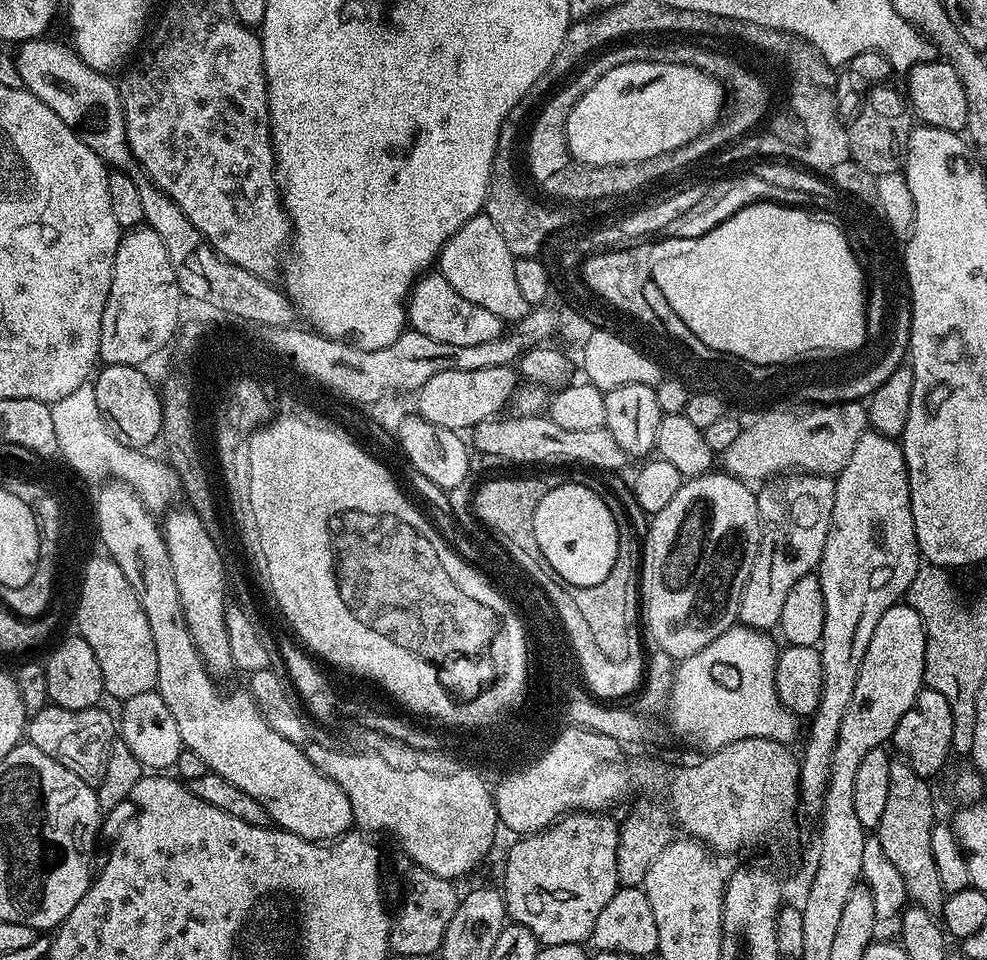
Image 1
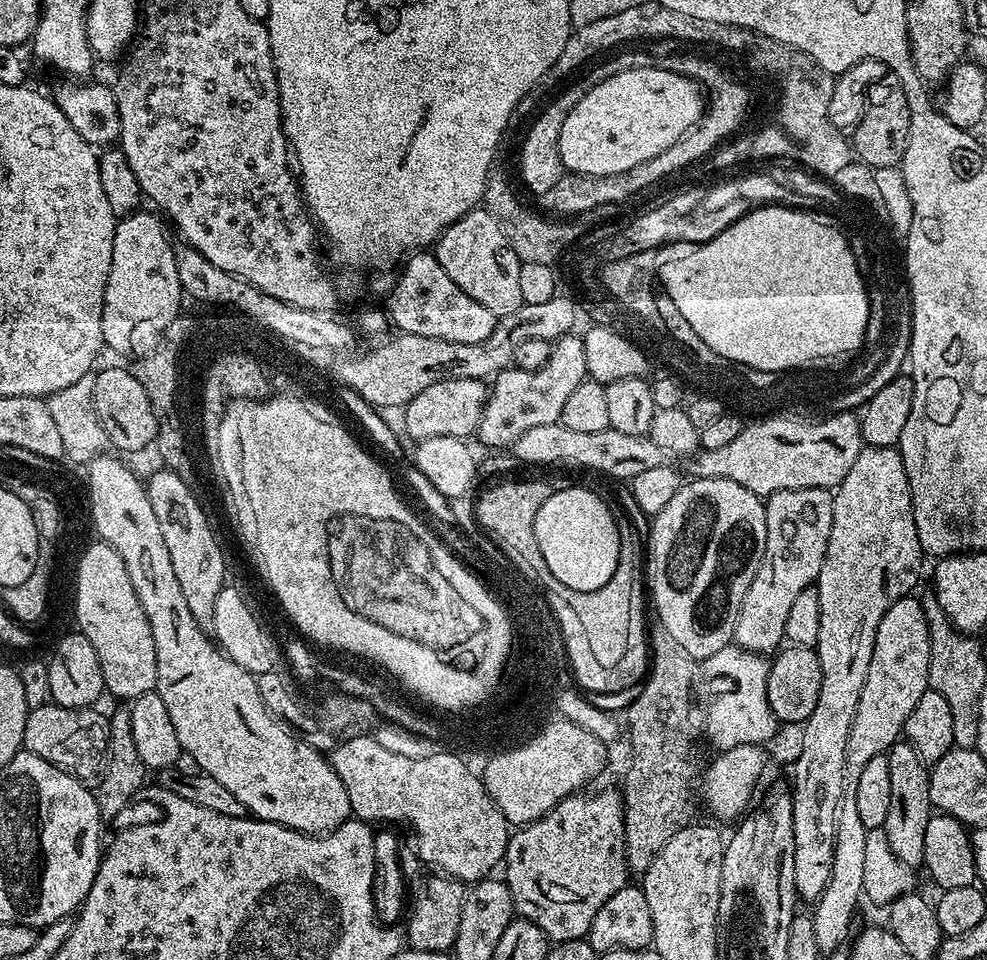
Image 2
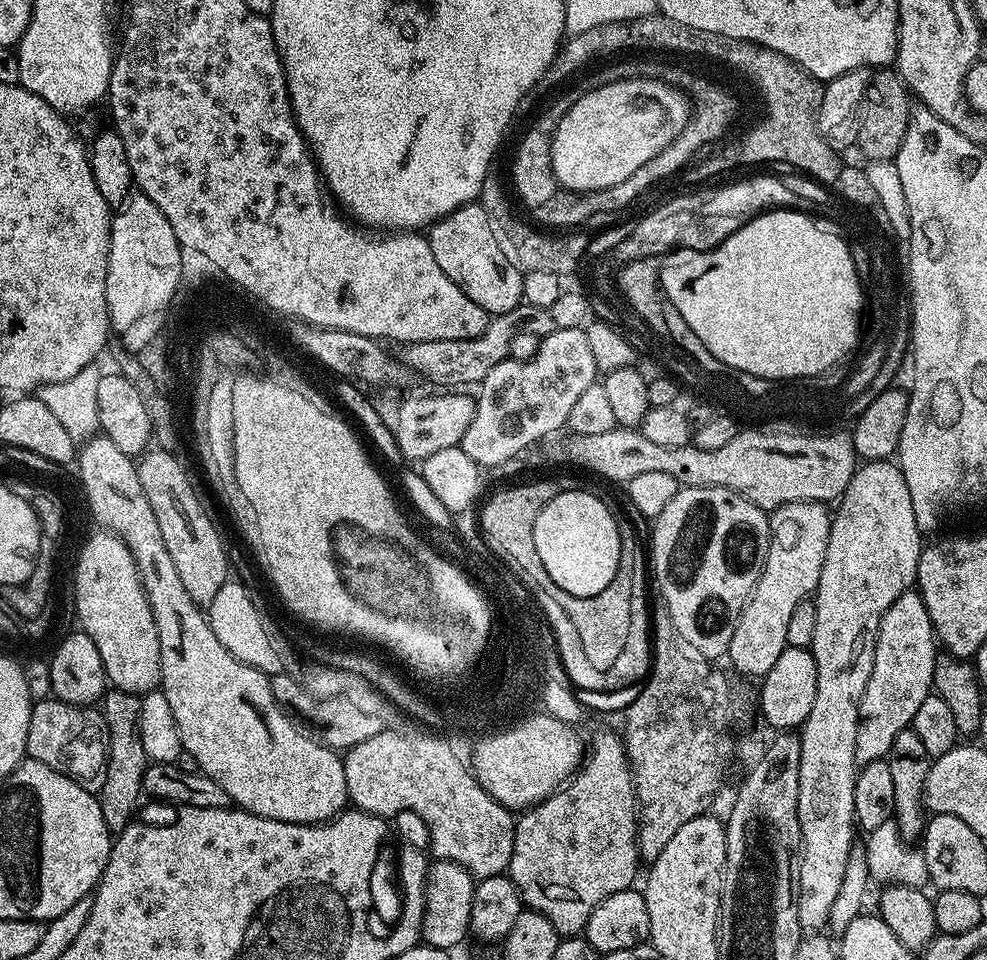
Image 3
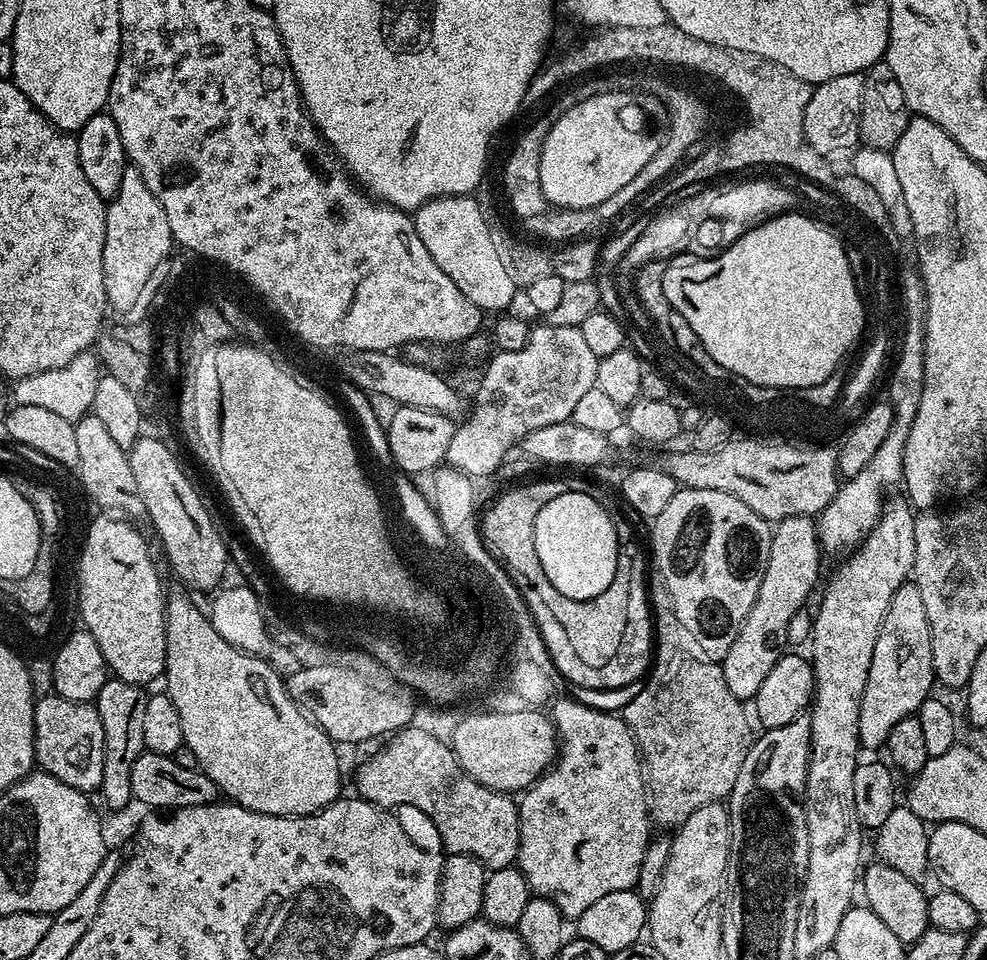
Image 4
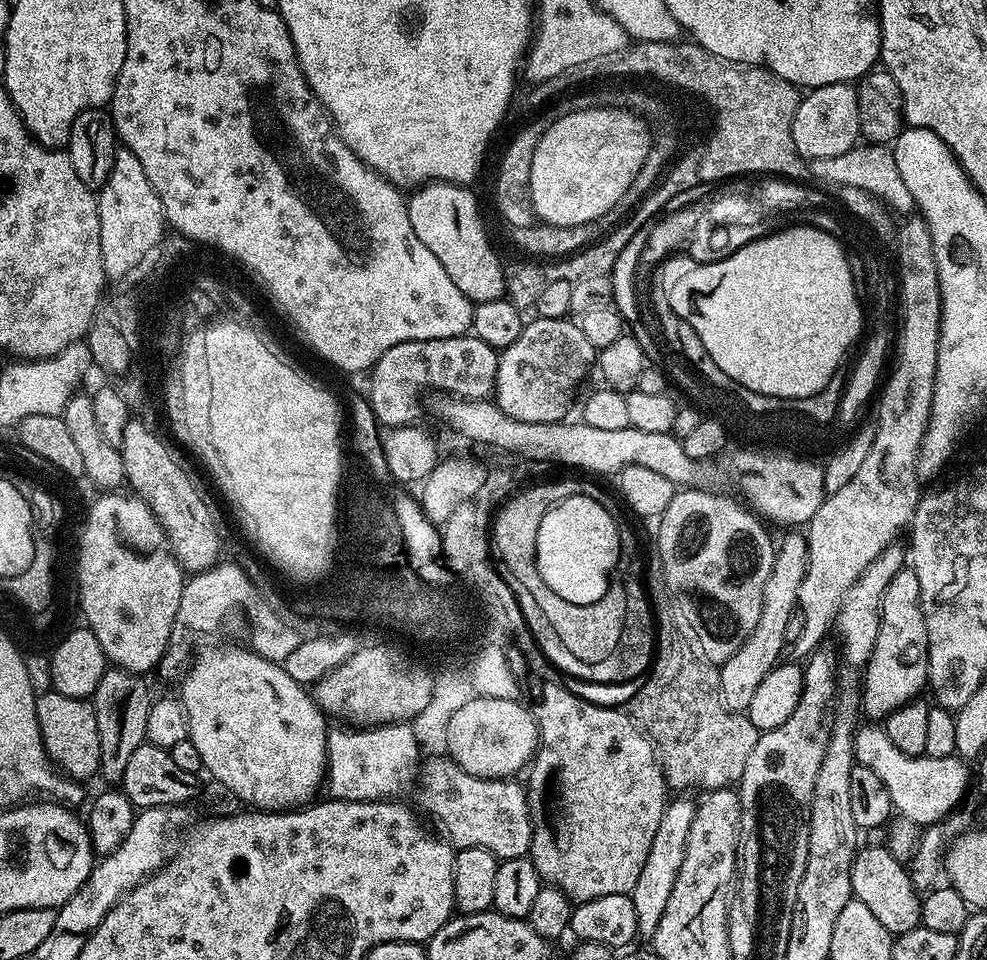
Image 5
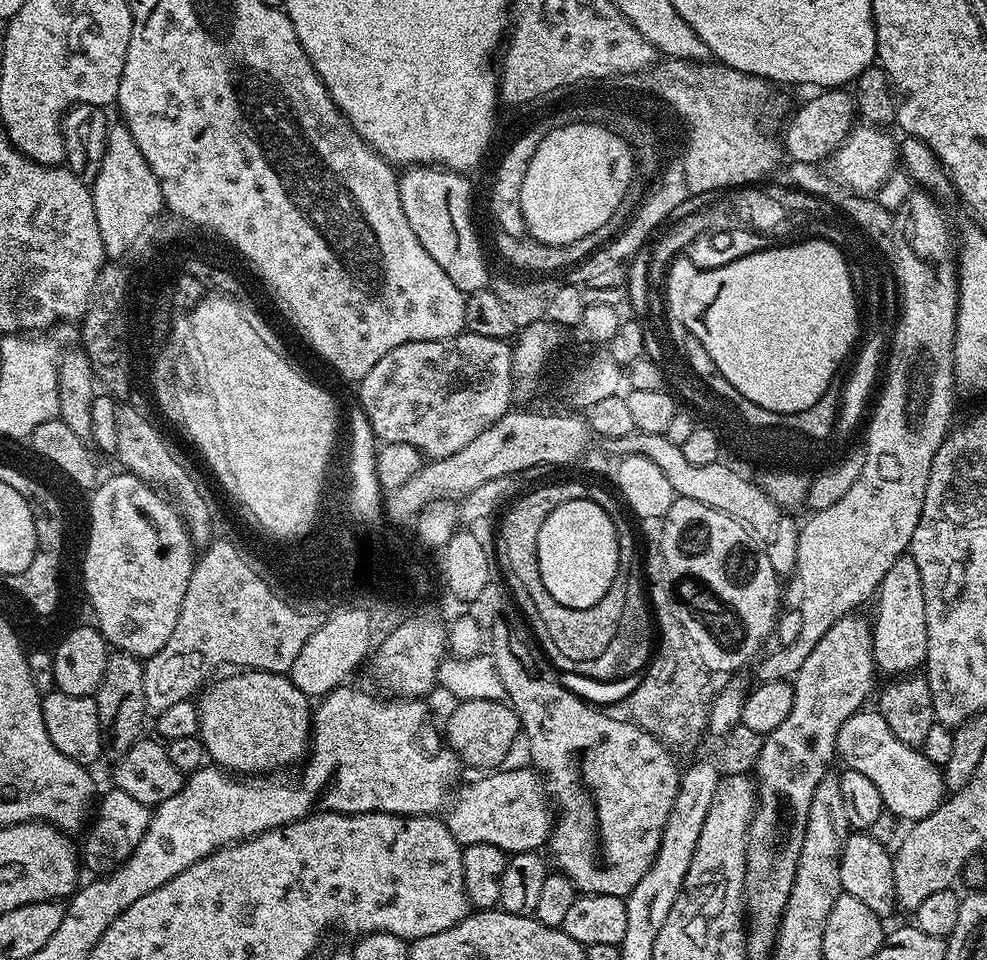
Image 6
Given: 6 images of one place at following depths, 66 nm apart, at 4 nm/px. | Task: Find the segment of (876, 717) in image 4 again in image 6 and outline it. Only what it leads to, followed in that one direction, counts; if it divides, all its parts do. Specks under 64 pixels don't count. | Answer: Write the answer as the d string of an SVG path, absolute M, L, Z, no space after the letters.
M911 554L899 556L886 570L886 578L882 578L880 587L874 597L876 604L876 620L872 625L872 653L877 669L885 672L885 677L899 678L925 667L928 655L926 654L926 598L922 598L922 574L918 574L918 562L914 562Z

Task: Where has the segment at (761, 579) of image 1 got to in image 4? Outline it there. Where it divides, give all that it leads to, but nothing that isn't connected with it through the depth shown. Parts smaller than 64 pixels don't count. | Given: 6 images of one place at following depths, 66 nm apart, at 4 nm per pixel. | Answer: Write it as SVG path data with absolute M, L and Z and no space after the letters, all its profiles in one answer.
M791 516L778 520L771 531L769 561L766 562L765 576L758 587L757 600L722 661L730 694L743 702L756 697L758 686L762 686L762 678L766 678L766 674L770 674L774 667L774 662L785 655L789 647L786 630L790 626L790 618L794 618L794 614L798 614L798 610L809 603L808 595L820 576L822 549L813 517Z

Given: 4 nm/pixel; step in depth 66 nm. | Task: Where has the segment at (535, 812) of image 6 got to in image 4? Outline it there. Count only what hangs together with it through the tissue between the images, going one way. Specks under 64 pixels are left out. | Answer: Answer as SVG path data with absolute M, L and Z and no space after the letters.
M411 726L401 728L385 744L388 745L378 749L356 772L359 799L369 800L370 803L389 810L400 810L396 808L403 804L408 808L417 808L436 827L436 832L440 835L441 842L448 847L449 853L476 856L485 869L511 868L517 863L520 855L520 809L511 795L495 792L493 788L482 786L477 780L470 778L456 761L451 747L425 731Z

